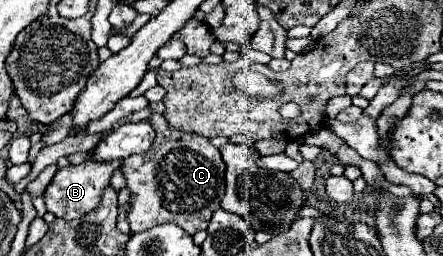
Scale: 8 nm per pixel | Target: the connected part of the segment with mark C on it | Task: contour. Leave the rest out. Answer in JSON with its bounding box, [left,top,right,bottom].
[121,113,225,235]

